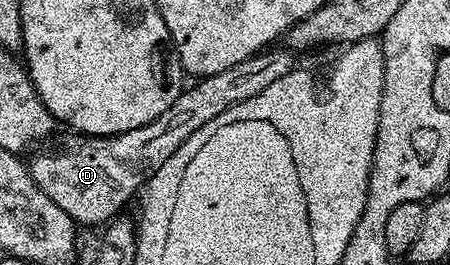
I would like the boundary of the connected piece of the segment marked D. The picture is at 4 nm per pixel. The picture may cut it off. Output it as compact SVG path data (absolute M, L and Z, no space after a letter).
M281 46L256 52L251 58L231 66L231 70L200 77L194 88L186 87L181 91L173 105L147 126L120 132L117 136L73 138L77 140L71 141L62 152L39 153L34 160L28 161L35 186L39 186L39 190L78 225L108 225L122 211L120 208L140 193L159 166L195 134L195 130L211 122L211 118L219 118L223 110L231 110L231 106L255 98L255 94L267 90L271 82L283 78L295 67L294 53L277 47Z

